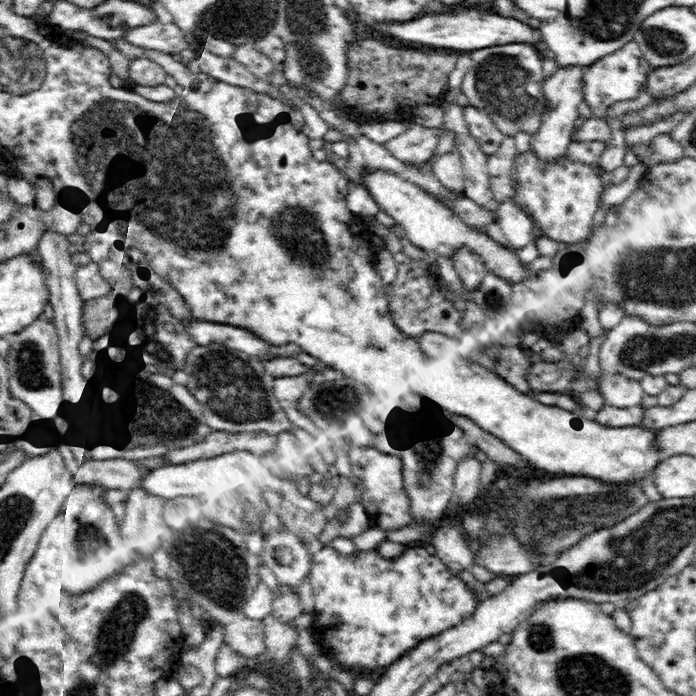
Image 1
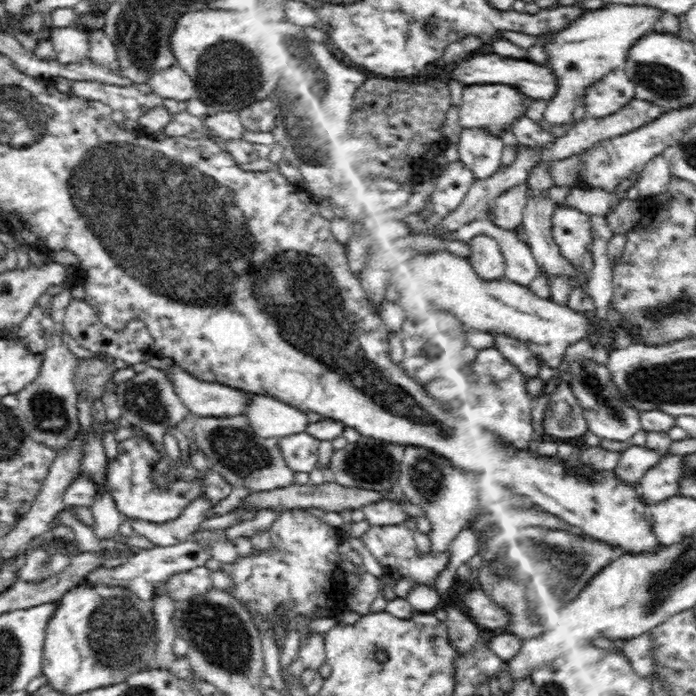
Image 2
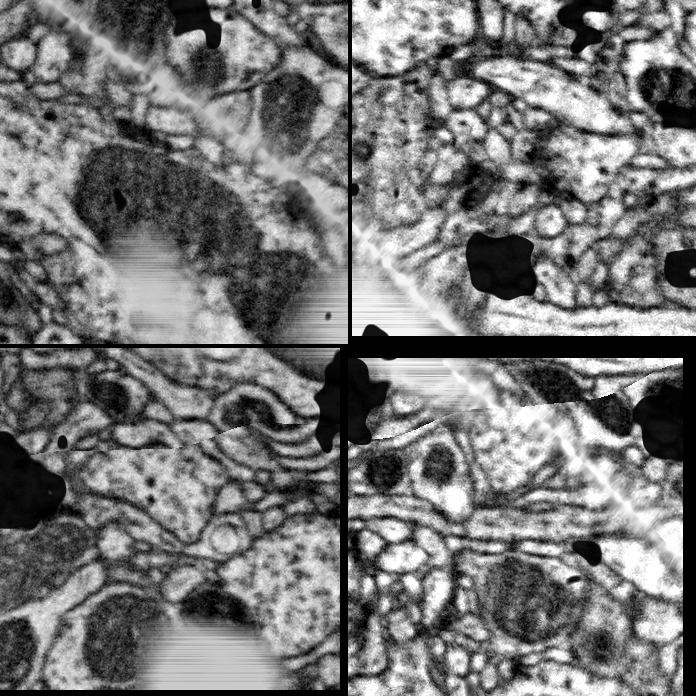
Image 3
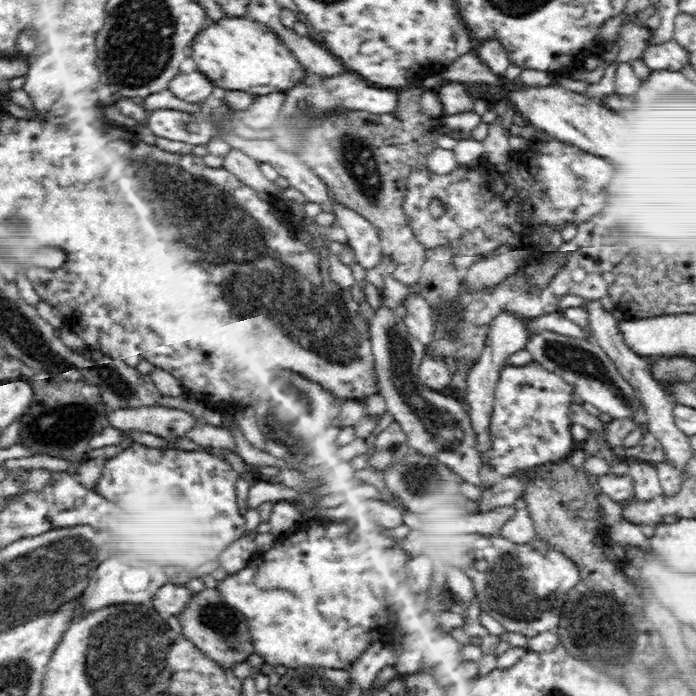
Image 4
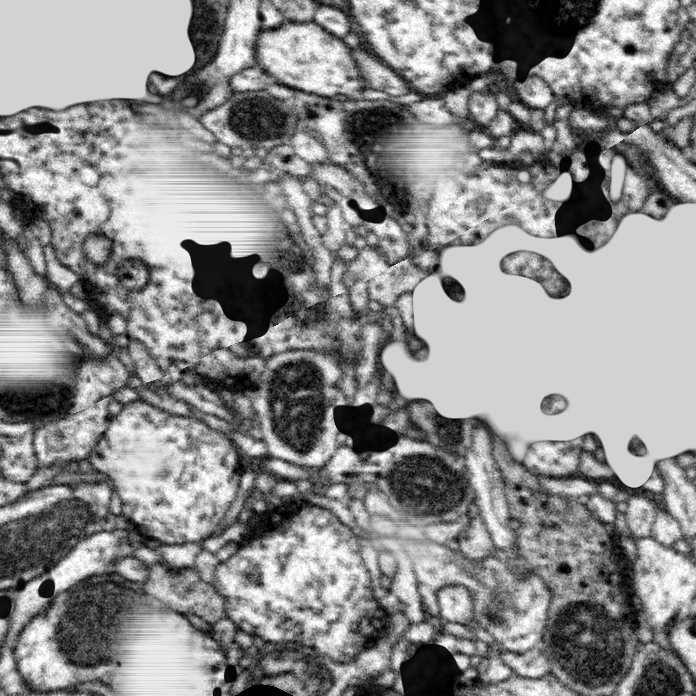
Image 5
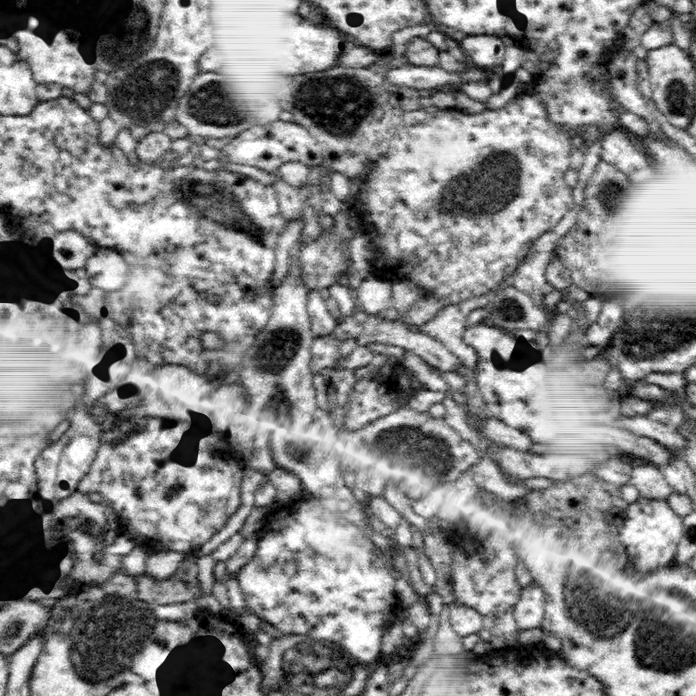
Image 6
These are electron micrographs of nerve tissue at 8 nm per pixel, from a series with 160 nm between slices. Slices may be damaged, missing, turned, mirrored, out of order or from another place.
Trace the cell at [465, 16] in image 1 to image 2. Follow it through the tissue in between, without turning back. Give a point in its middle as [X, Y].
[537, 81]

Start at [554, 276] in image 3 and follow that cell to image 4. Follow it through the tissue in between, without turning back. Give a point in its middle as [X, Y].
[636, 370]

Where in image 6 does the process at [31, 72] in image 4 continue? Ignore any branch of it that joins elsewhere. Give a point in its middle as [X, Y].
[7, 88]

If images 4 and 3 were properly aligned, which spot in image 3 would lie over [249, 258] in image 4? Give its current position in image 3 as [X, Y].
[257, 265]

